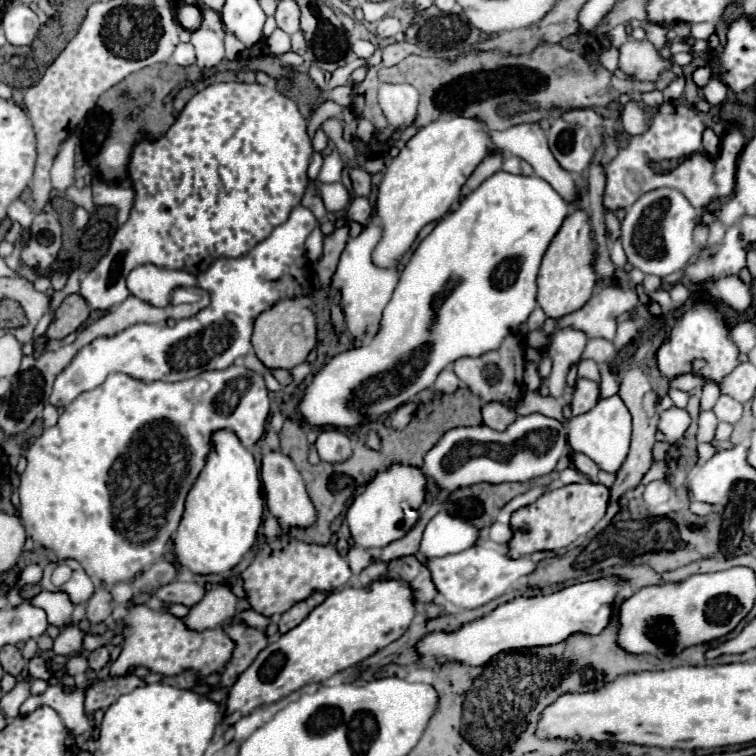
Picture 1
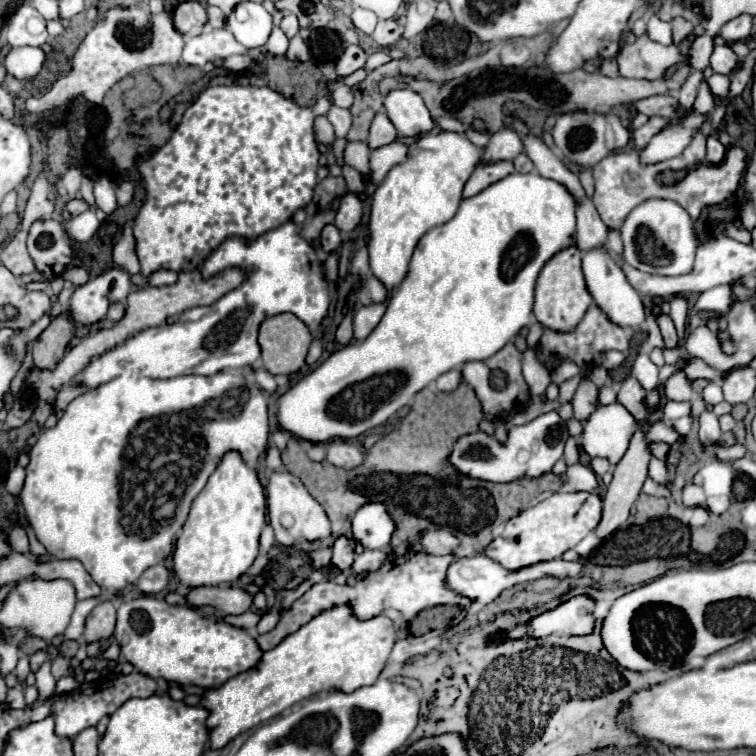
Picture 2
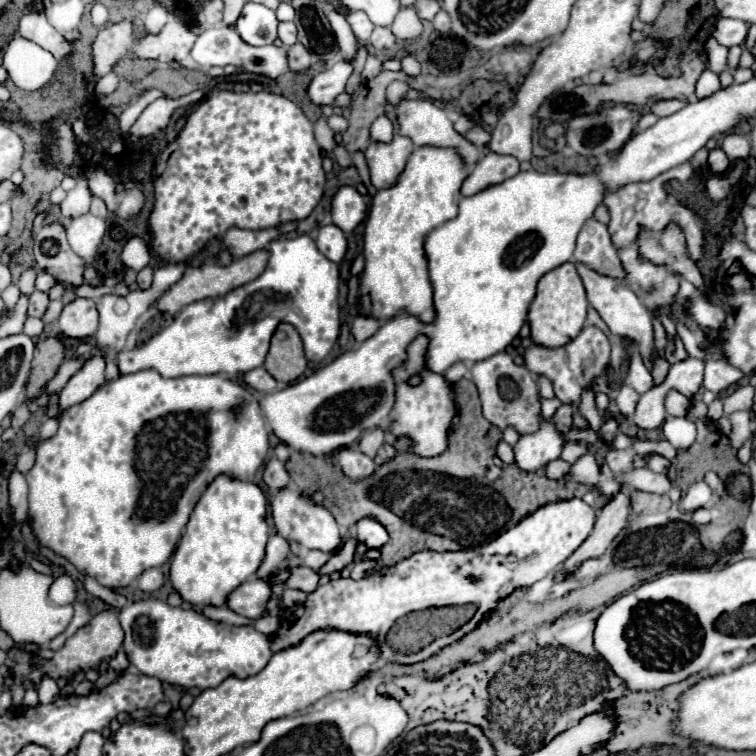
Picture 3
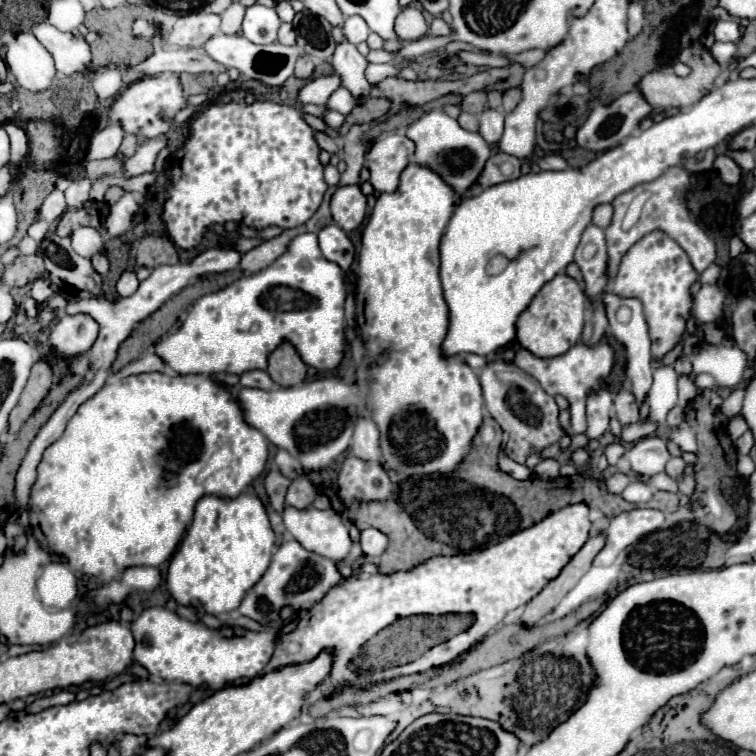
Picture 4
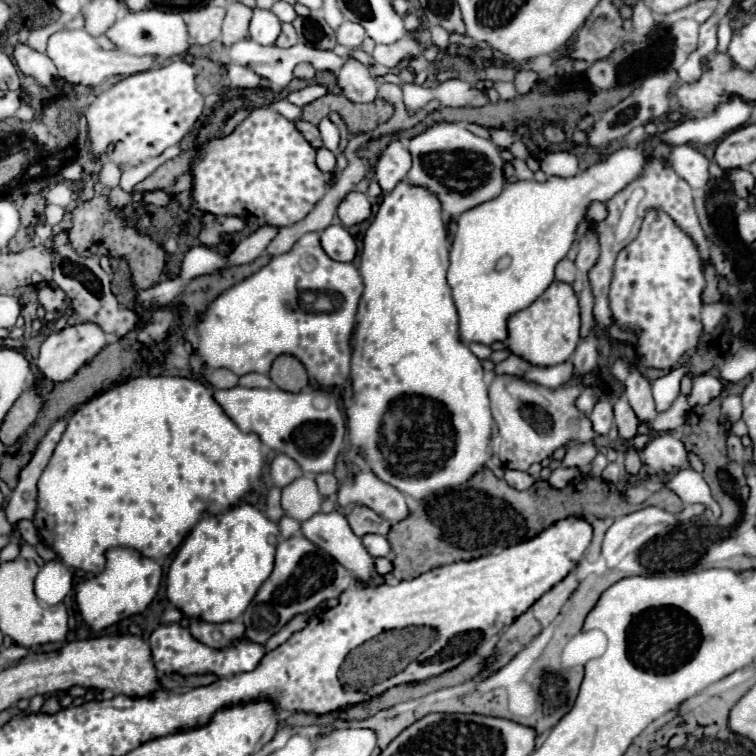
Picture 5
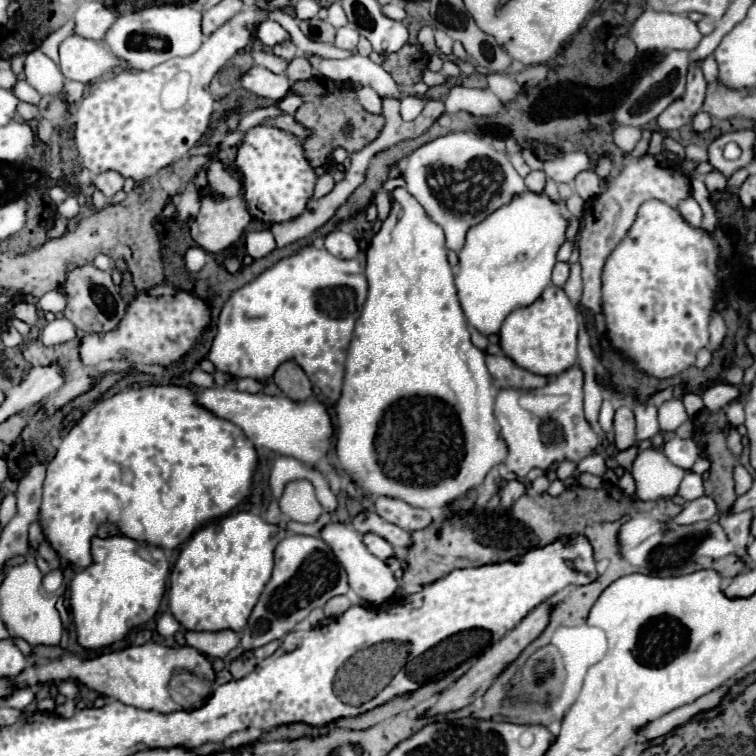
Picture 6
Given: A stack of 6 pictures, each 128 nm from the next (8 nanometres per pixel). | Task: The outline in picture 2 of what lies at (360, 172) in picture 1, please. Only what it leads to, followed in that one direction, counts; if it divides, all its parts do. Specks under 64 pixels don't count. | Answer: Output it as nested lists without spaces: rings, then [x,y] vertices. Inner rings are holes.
[[[342,166],[342,176],[346,178],[348,182],[348,190],[354,192],[354,194],[362,194],[366,190],[366,184],[364,184],[364,178],[360,172],[356,172],[352,166]]]

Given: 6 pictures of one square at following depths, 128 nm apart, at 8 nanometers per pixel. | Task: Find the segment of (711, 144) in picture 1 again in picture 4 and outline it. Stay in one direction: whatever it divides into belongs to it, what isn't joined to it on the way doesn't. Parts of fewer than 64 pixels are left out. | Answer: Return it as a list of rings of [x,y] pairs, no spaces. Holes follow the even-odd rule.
[[[718,156],[716,162],[714,162],[714,170],[718,172],[718,176],[720,176],[726,184],[736,186],[736,184],[740,182],[742,170],[740,170],[740,166],[738,166],[730,156]]]

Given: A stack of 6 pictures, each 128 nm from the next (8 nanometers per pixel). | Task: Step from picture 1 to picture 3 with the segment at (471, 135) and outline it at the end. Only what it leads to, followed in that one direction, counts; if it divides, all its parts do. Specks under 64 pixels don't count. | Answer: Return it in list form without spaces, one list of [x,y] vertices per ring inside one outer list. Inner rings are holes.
[[[416,148],[398,178],[398,184],[388,190],[378,190],[364,230],[364,270],[360,274],[358,300],[360,316],[374,314],[376,320],[388,322],[396,314],[406,312],[424,324],[434,322],[436,312],[424,242],[436,226],[458,214],[460,186],[466,176],[468,168],[464,168],[456,150]]]

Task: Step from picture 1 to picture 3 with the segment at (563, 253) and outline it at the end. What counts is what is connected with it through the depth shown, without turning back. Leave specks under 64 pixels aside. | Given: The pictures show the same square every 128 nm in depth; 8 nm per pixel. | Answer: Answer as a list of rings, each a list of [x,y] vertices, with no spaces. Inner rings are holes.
[[[566,262],[558,268],[554,268],[552,272],[544,274],[540,278],[538,294],[530,304],[528,324],[530,324],[532,342],[538,346],[544,346],[544,348],[560,348],[560,346],[568,344],[584,328],[586,310],[588,310],[586,290],[584,290],[584,284],[576,272],[576,266]]]

